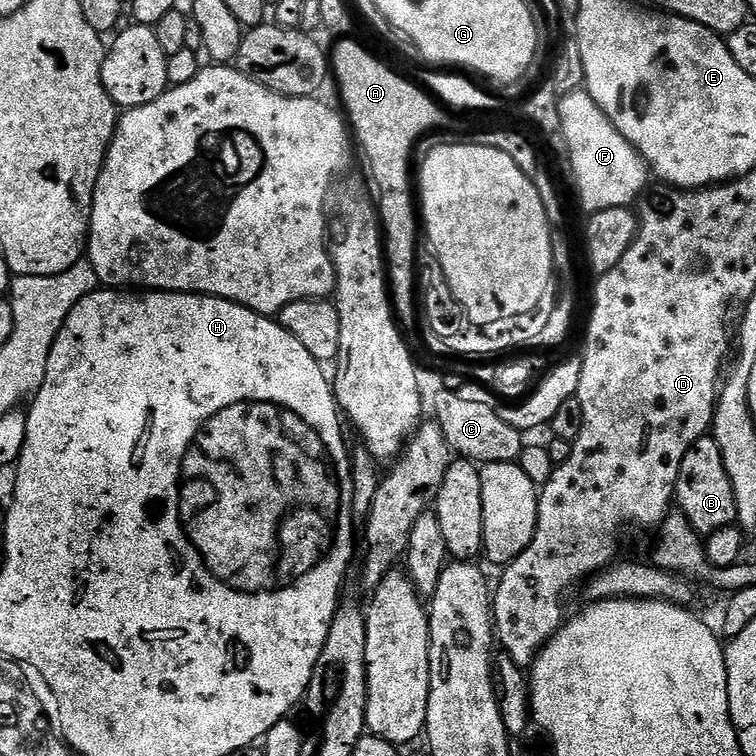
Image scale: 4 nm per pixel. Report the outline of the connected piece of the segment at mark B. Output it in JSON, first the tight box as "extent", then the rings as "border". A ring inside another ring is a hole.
{"extent":[675,435,736,537],"border":[[[711,435],[702,437],[682,458],[682,470],[678,470],[675,503],[679,511],[690,522],[690,526],[701,537],[708,537],[712,532],[730,528],[736,524],[736,507],[734,506],[734,486],[730,486],[730,474],[722,466],[722,450],[718,450]]]}

